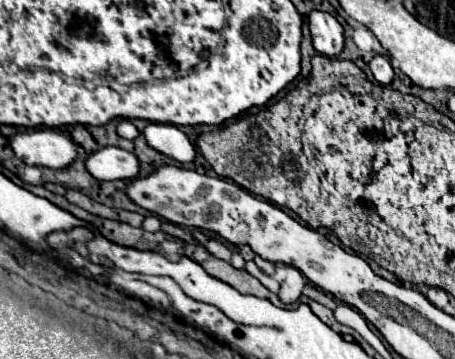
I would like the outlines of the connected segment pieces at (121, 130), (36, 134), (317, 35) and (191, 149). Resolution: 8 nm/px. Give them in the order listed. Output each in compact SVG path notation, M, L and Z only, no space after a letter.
M123 119L123 121L119 123L119 127L117 127L117 133L119 133L121 137L125 137L125 139L135 139L135 137L139 135L137 127L135 127L131 121L127 121L127 119Z
M21 129L11 135L13 153L27 165L65 169L77 157L77 145L55 129Z
M313 9L309 13L309 31L317 53L332 58L342 52L345 44L344 29L331 13Z
M149 123L143 131L147 143L161 151L163 155L181 161L181 163L191 163L197 155L195 145L189 141L189 137L177 129L175 125L167 125L167 123Z

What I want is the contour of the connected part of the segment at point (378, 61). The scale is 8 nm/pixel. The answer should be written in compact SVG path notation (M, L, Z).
M375 55L371 59L371 63L369 63L369 69L371 69L371 73L373 73L373 77L375 77L377 83L389 85L393 81L393 67L391 67L391 63L389 63L387 57Z

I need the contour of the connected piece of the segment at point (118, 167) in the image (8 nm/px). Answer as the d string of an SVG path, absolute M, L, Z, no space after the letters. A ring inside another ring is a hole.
M103 147L89 153L85 159L85 167L99 181L133 179L139 173L137 157L121 147Z

